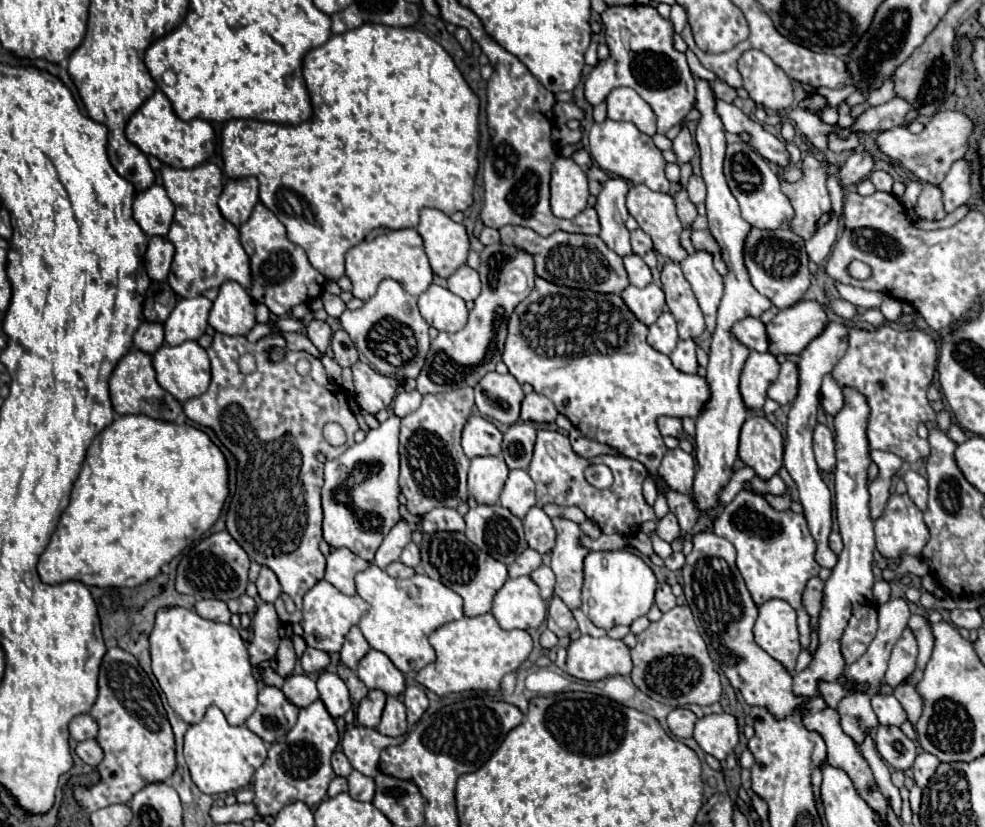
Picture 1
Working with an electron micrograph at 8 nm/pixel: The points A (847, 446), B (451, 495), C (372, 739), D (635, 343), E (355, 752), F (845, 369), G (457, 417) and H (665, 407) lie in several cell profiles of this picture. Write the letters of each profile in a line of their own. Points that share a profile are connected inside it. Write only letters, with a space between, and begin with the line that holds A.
A
B G
C E
D H
F

